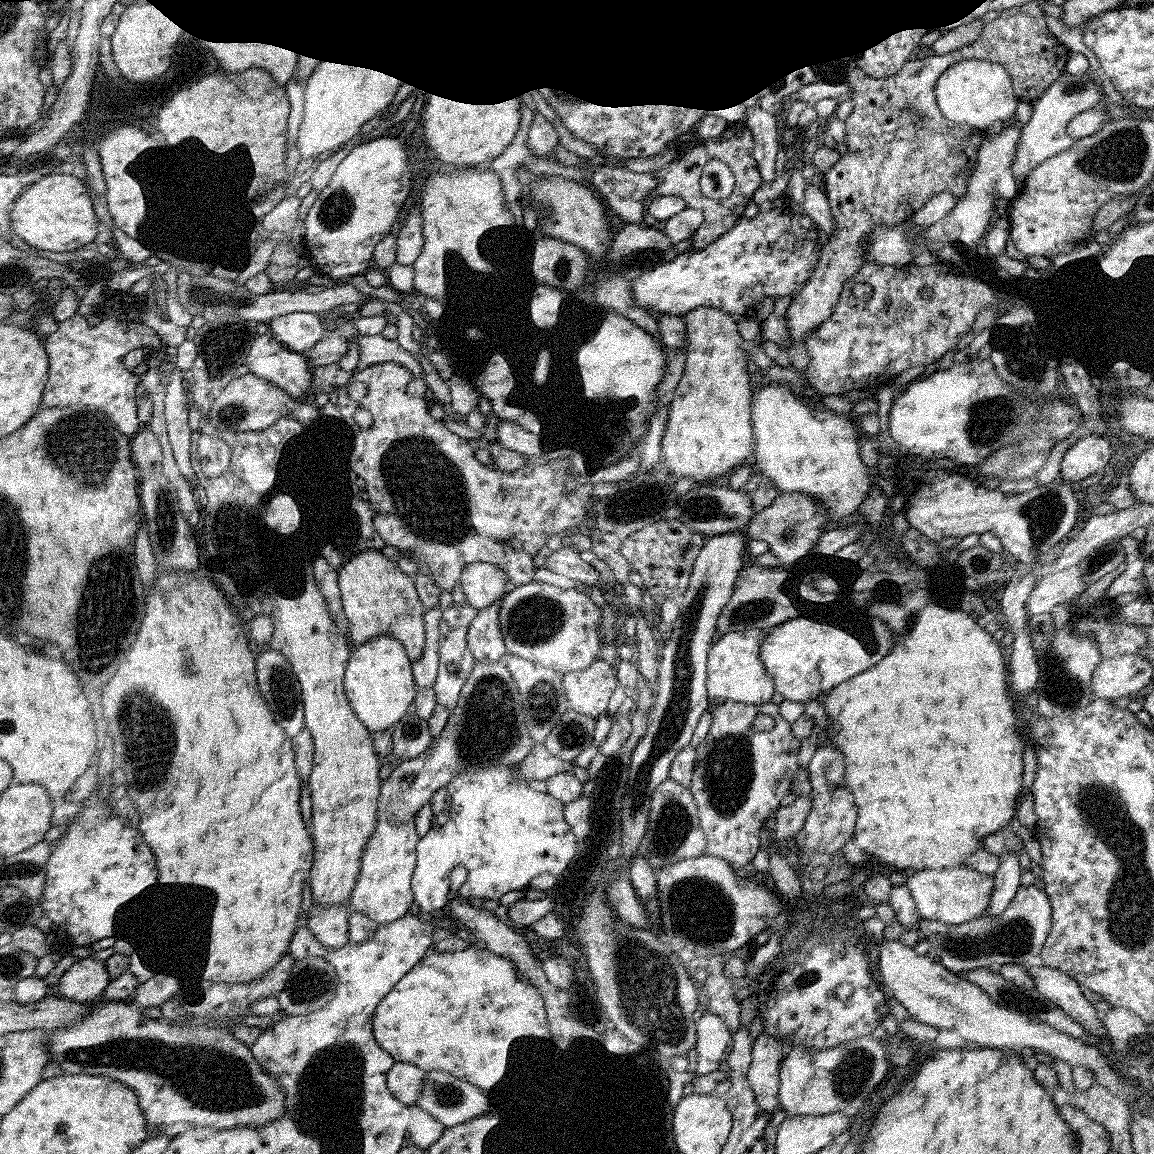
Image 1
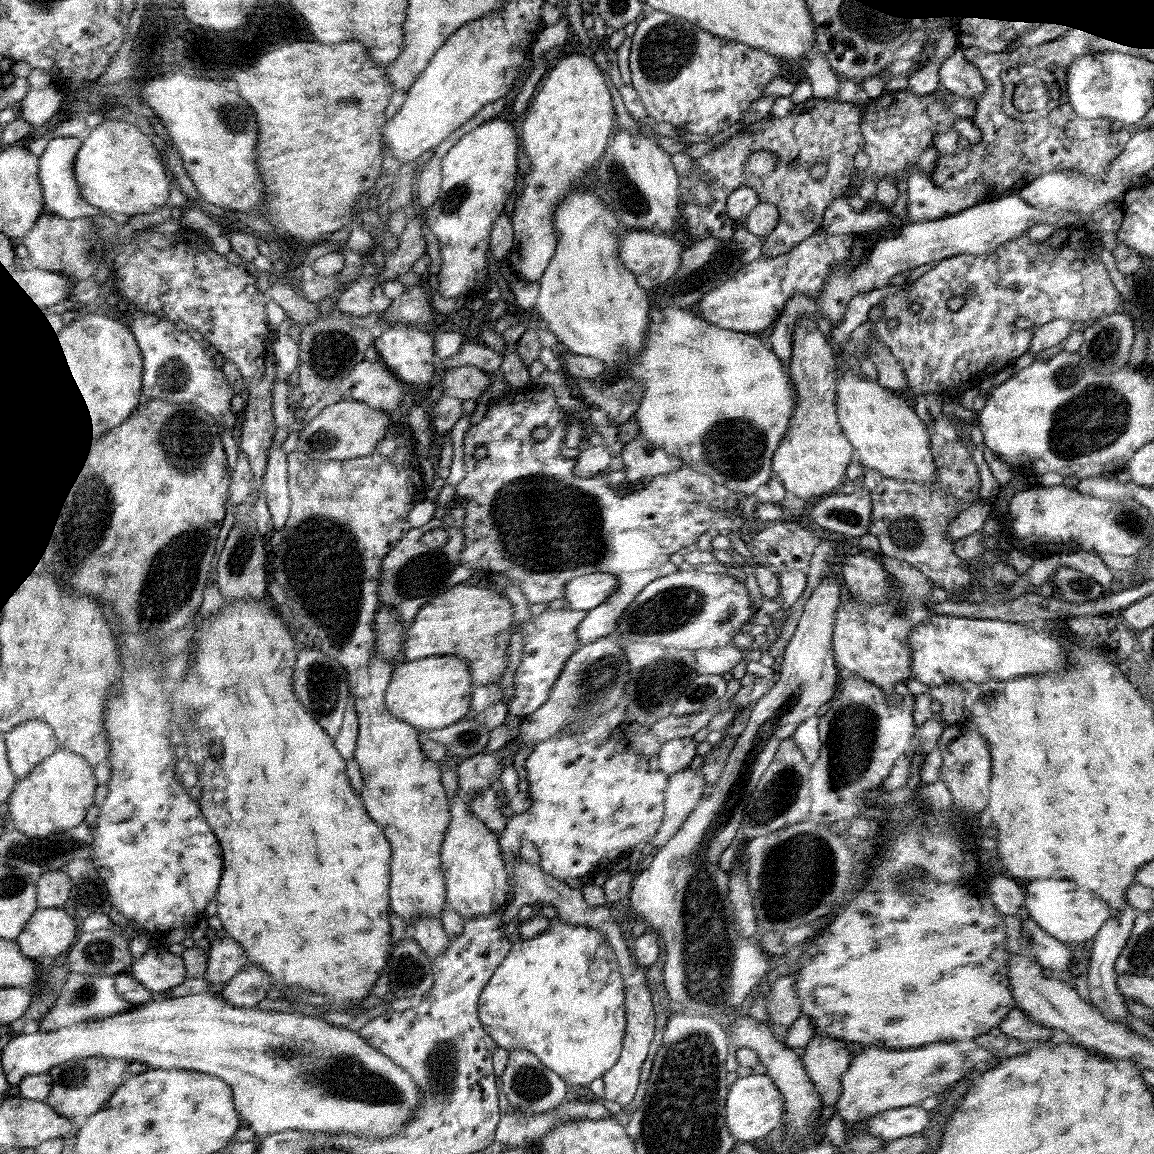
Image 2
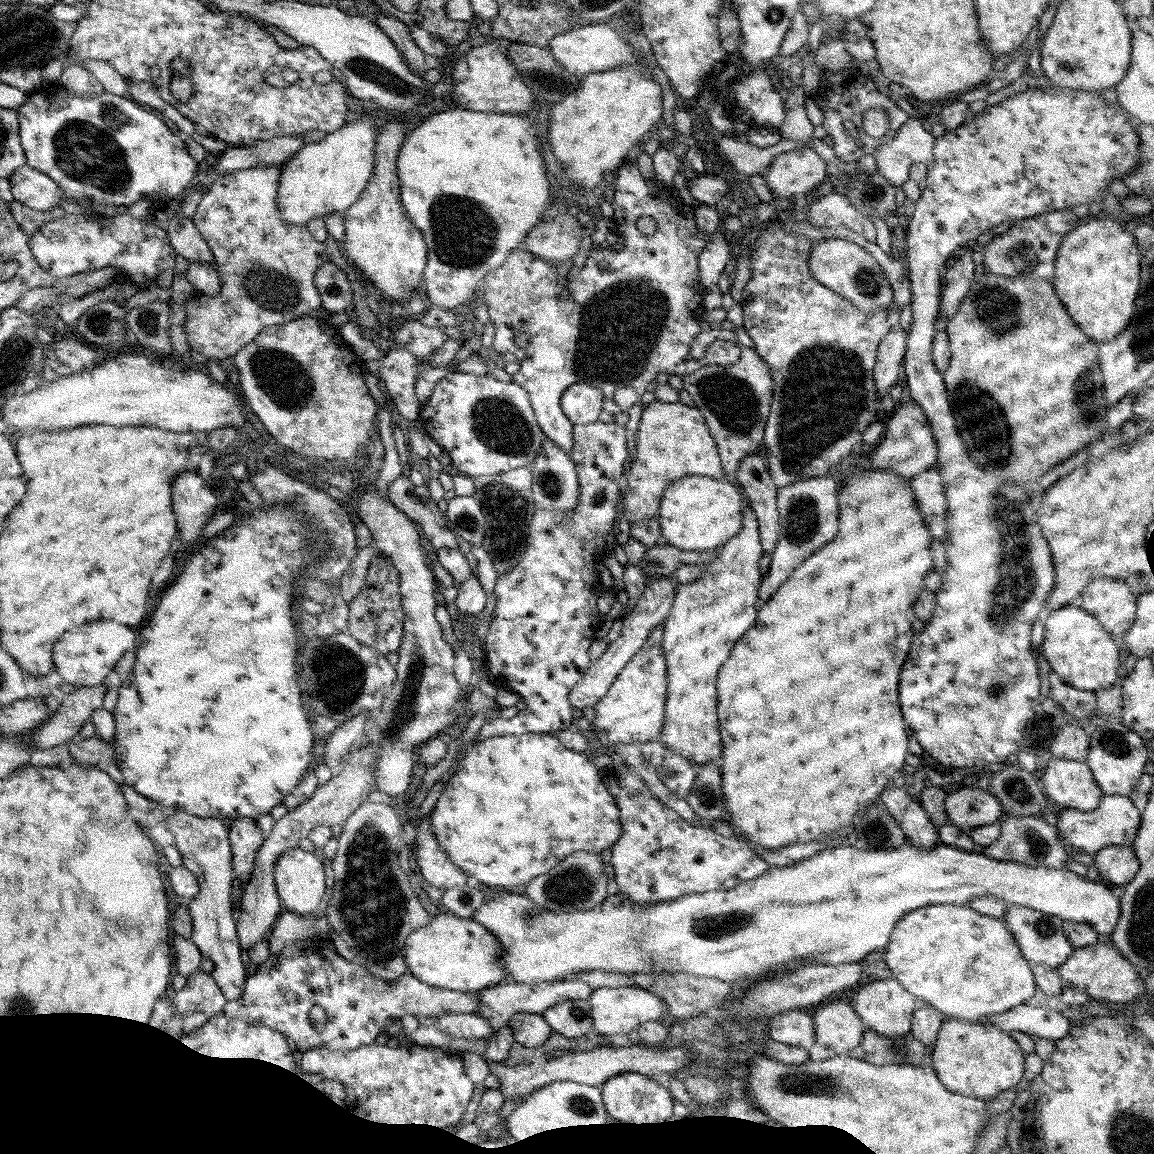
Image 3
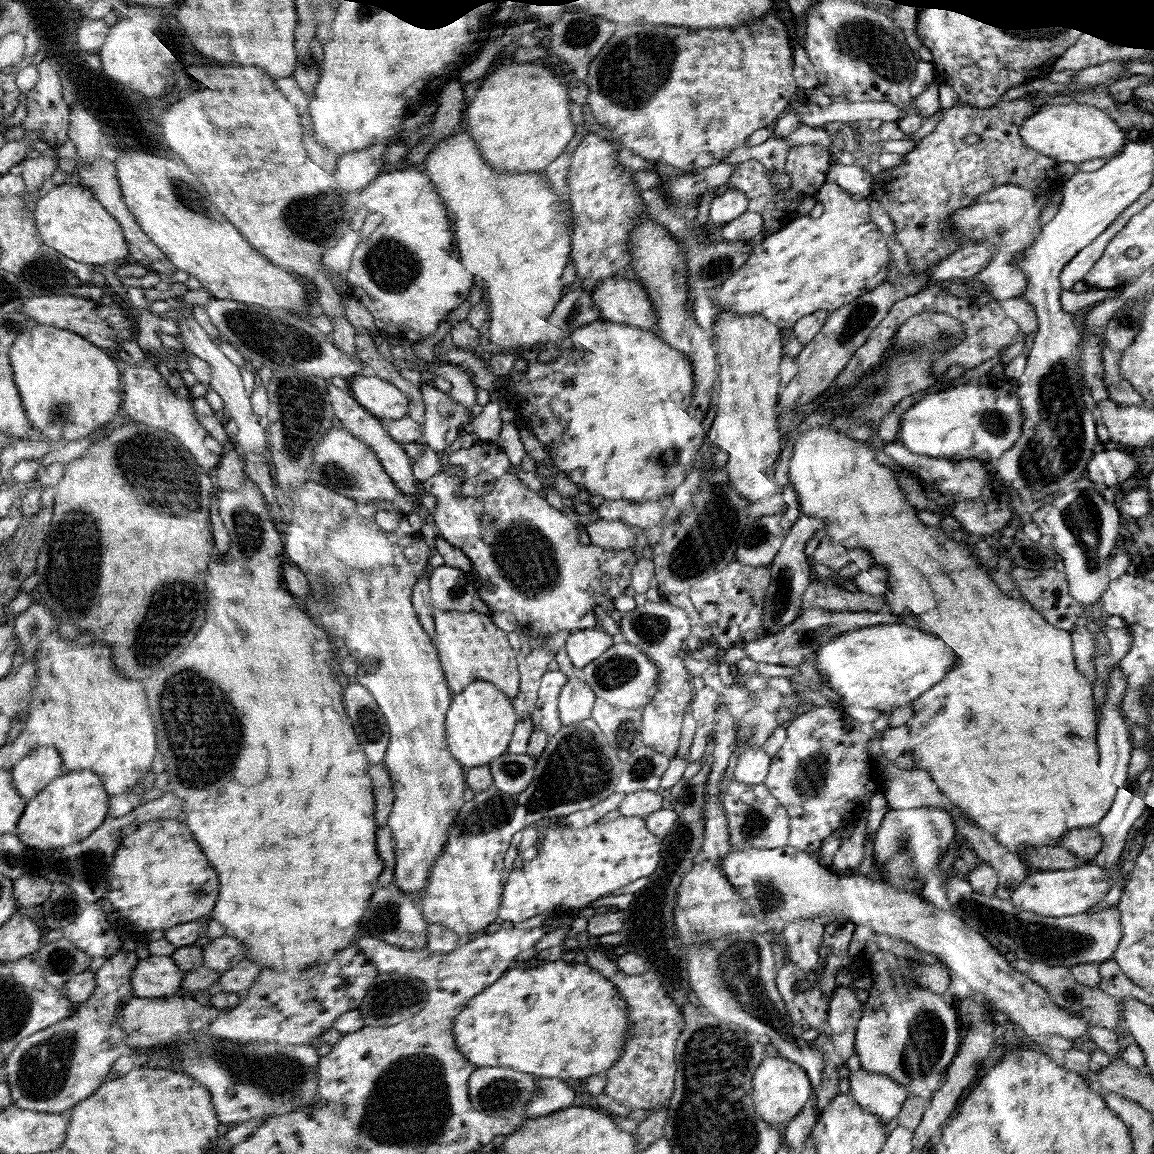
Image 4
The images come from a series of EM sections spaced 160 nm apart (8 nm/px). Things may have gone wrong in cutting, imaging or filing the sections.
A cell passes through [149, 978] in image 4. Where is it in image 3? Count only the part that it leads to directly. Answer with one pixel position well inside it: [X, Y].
[966, 809]

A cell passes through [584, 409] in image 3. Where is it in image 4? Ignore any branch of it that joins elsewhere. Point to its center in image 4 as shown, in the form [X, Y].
[585, 646]

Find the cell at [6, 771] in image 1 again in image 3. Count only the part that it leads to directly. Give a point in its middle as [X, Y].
[1108, 601]

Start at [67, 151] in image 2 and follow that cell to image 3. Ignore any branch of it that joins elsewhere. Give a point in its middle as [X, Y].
[1139, 94]

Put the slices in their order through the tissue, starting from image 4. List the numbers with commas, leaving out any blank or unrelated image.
4, 1, 2, 3

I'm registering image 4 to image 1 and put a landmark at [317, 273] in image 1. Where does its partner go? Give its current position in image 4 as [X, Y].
[386, 332]

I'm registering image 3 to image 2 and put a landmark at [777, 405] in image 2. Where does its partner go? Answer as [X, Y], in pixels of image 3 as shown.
[424, 179]

